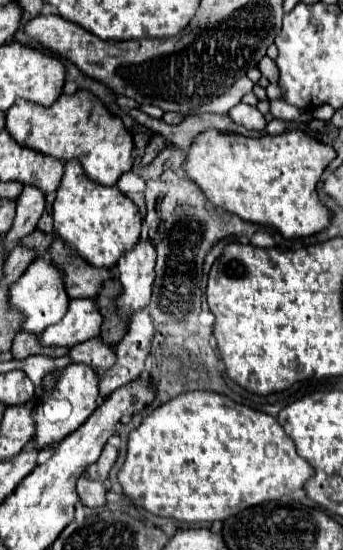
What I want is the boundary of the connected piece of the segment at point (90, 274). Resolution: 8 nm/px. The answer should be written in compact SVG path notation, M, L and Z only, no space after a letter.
M56 238L50 246L50 258L64 268L64 282L70 298L90 298L102 288L102 282L112 278L112 270L96 268L88 264L82 256L70 252L66 242Z

